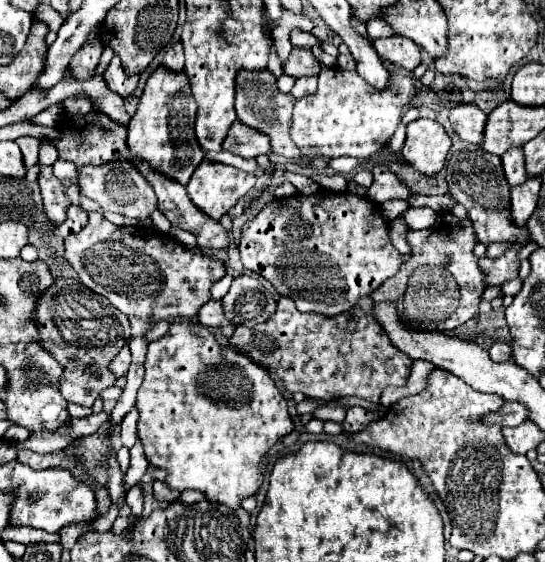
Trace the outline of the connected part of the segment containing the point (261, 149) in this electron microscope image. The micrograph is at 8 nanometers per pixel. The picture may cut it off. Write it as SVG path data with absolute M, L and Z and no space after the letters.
M234 121L226 135L226 141L222 143L222 149L240 157L258 157L270 153L270 137L240 121Z

